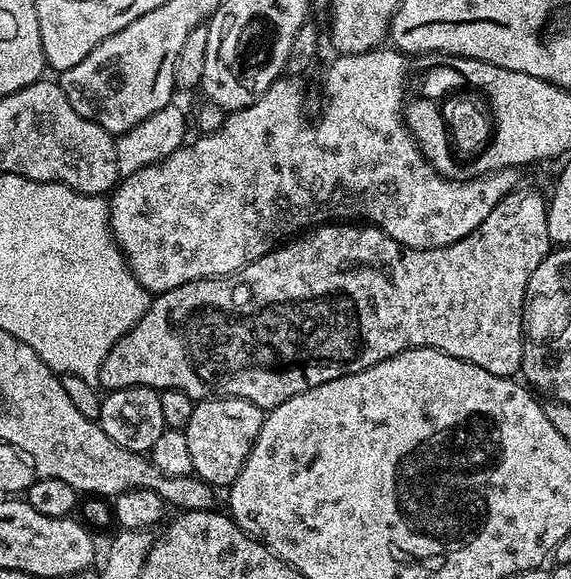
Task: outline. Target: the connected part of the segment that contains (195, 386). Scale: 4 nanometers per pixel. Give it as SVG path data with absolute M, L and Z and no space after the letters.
M514 188L491 211L488 219L480 223L476 232L439 249L404 249L381 229L375 229L366 223L327 223L311 228L305 235L295 236L279 244L252 264L245 265L237 273L231 273L229 277L205 277L203 281L184 283L172 291L157 294L133 330L132 337L138 342L125 342L126 369L138 376L135 377L137 384L145 385L148 389L183 389L189 397L195 399L243 397L245 401L251 401L263 411L275 409L280 403L312 387L320 387L320 383L340 379L345 373L364 371L378 361L403 353L405 349L438 349L476 367L484 367L484 371L492 375L513 378L522 368L522 319L526 307L528 279L532 271L536 271L536 267L540 267L540 263L552 251L546 226L547 204L547 198L541 197L534 189Z

